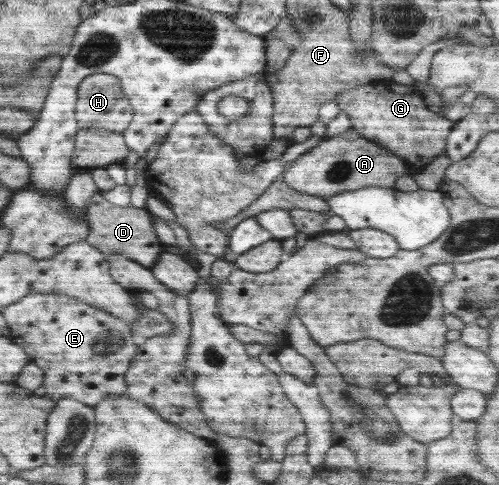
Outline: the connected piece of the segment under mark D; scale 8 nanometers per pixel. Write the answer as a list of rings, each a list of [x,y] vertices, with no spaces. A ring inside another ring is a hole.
[[[97,191],[89,197],[85,213],[86,221],[90,223],[90,235],[87,236],[86,241],[97,247],[106,257],[119,253],[136,263],[150,267],[160,252],[164,252],[163,244],[152,225],[153,217],[146,208],[116,206]]]

